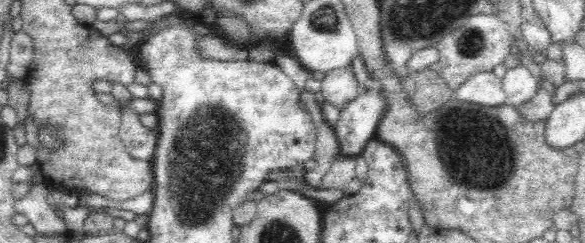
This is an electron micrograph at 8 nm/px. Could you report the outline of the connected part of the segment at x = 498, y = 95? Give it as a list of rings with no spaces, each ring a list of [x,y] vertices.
[[[480,72],[469,77],[454,93],[457,100],[499,107],[508,103],[507,94],[502,89],[502,81],[493,72]]]

